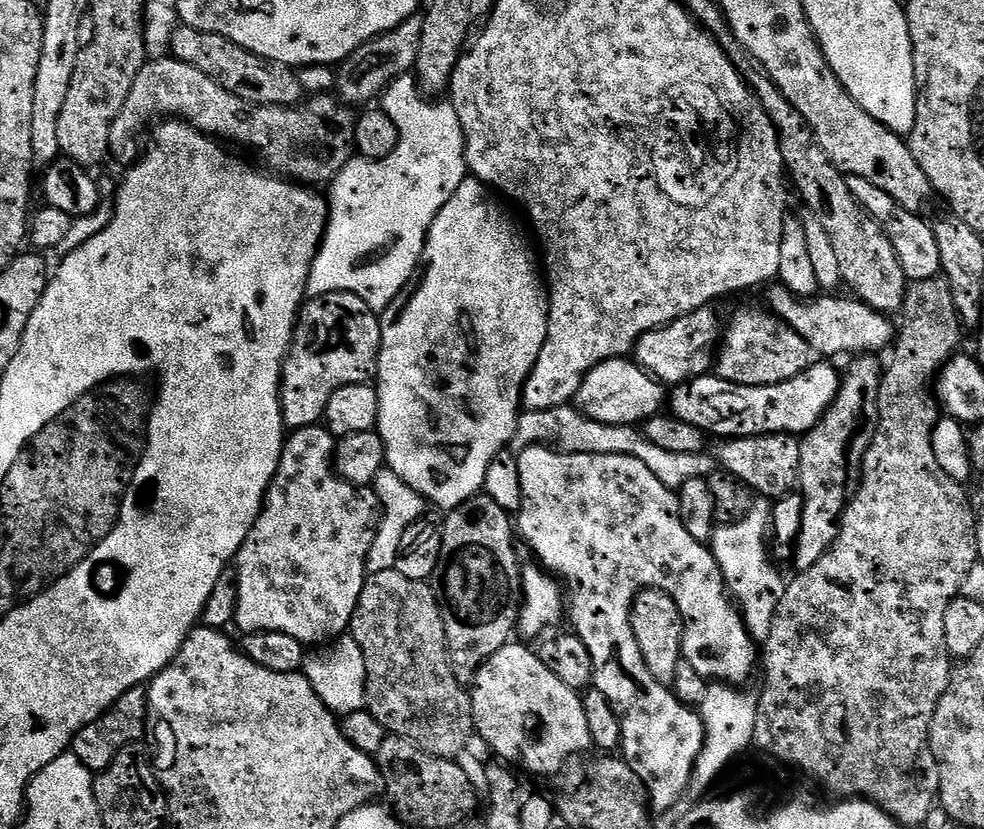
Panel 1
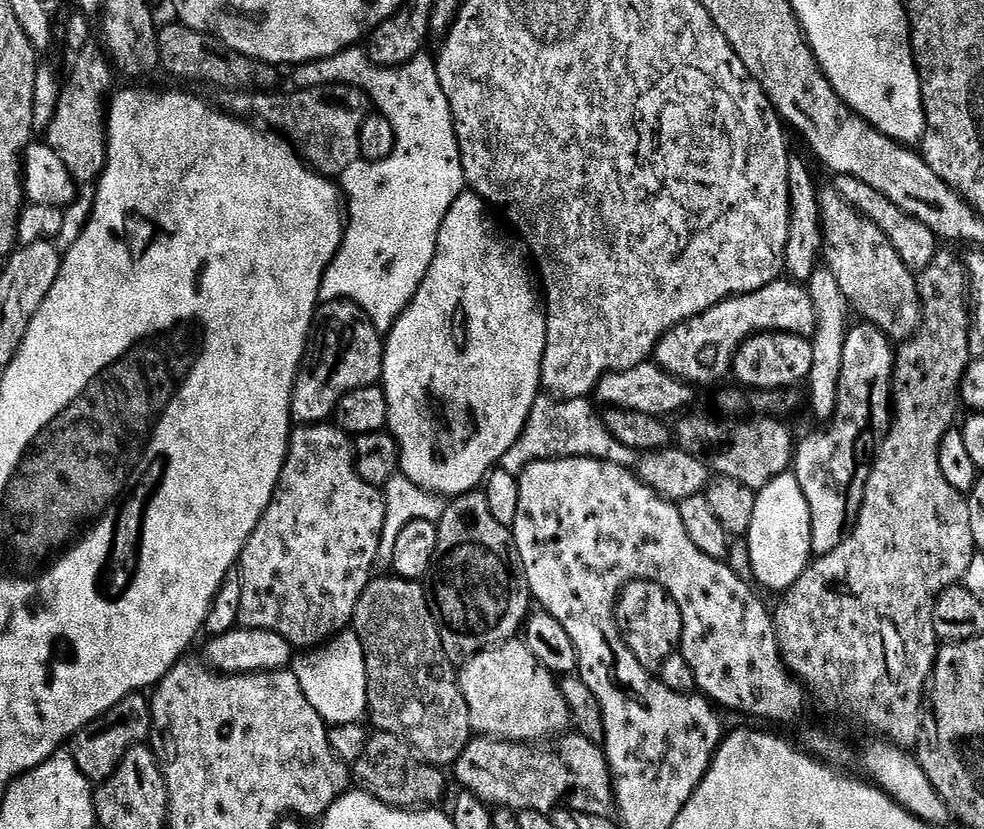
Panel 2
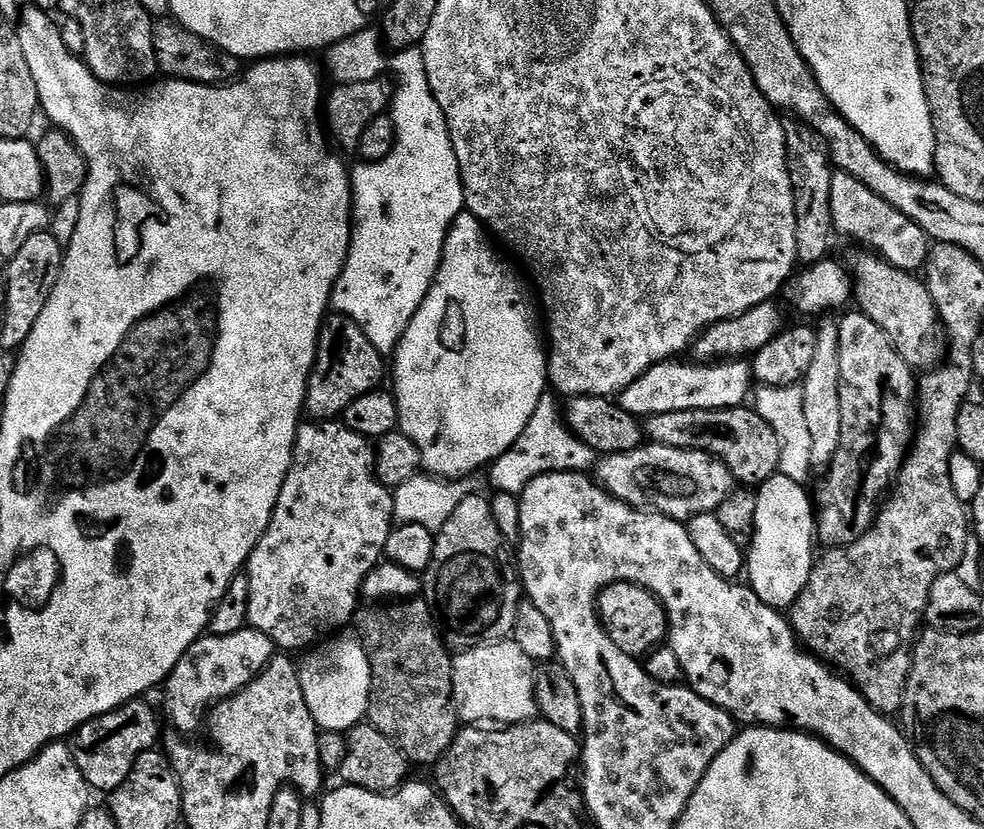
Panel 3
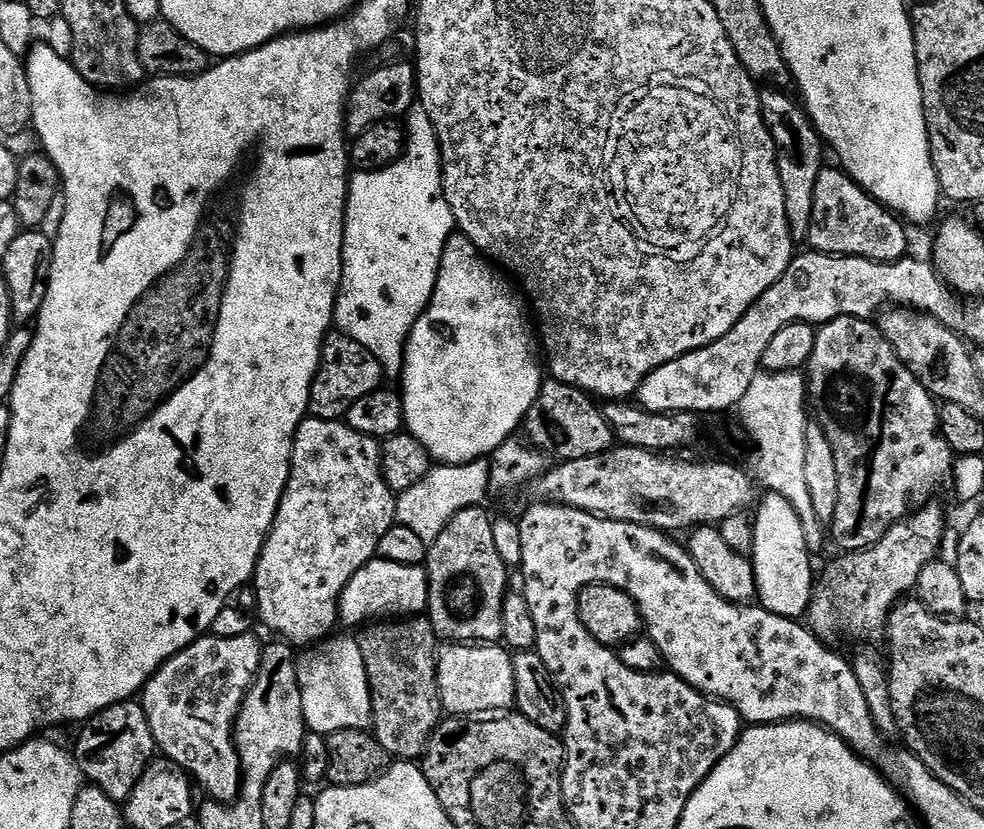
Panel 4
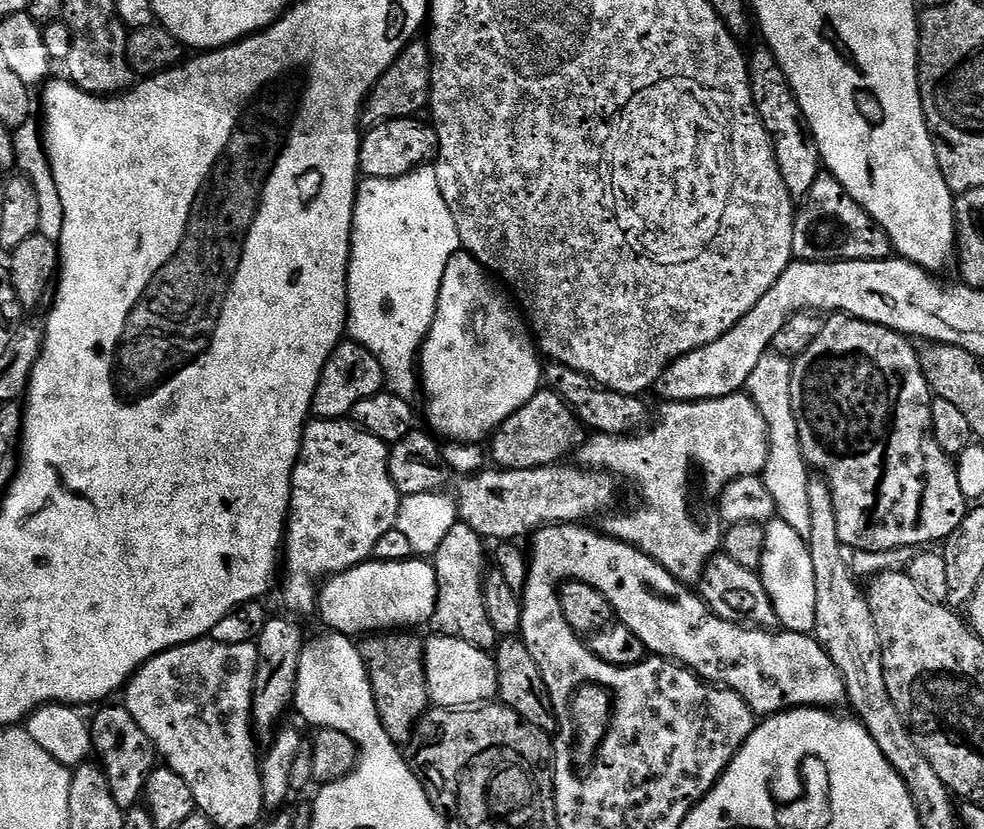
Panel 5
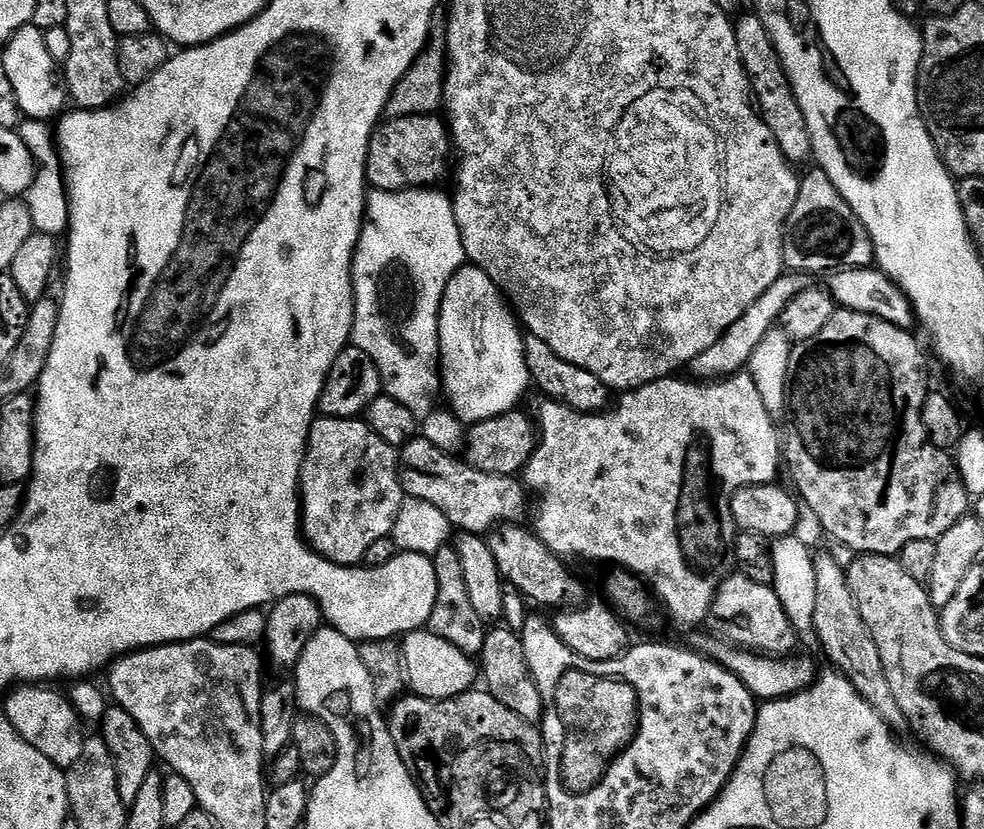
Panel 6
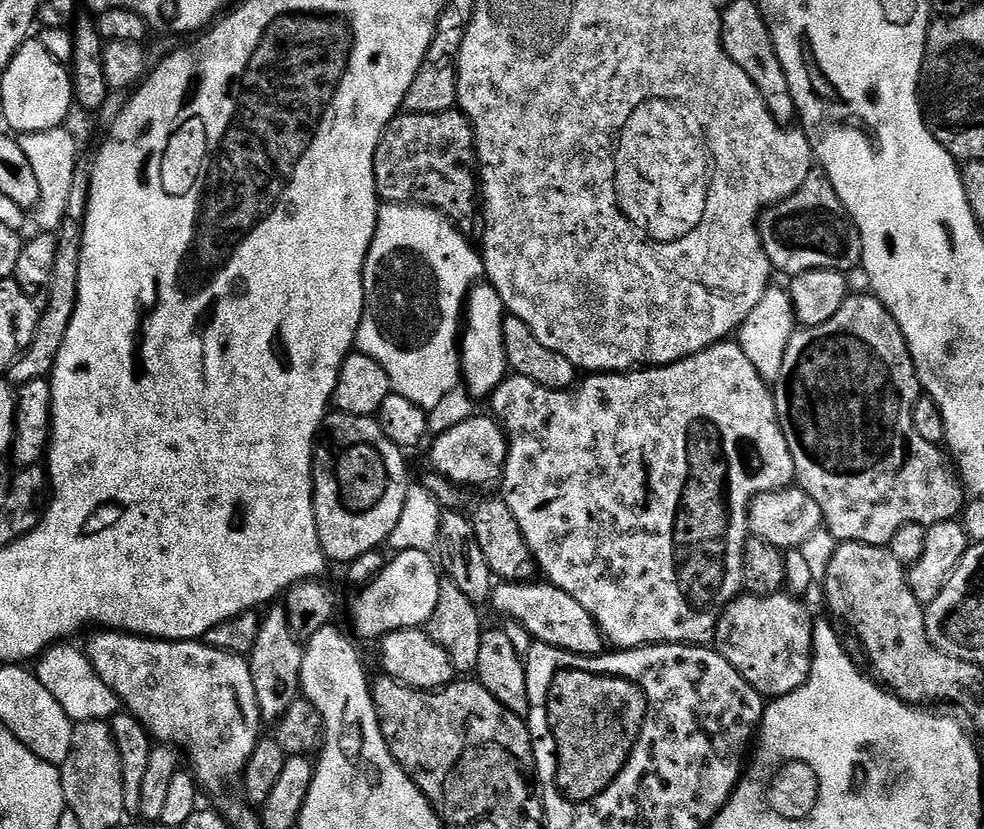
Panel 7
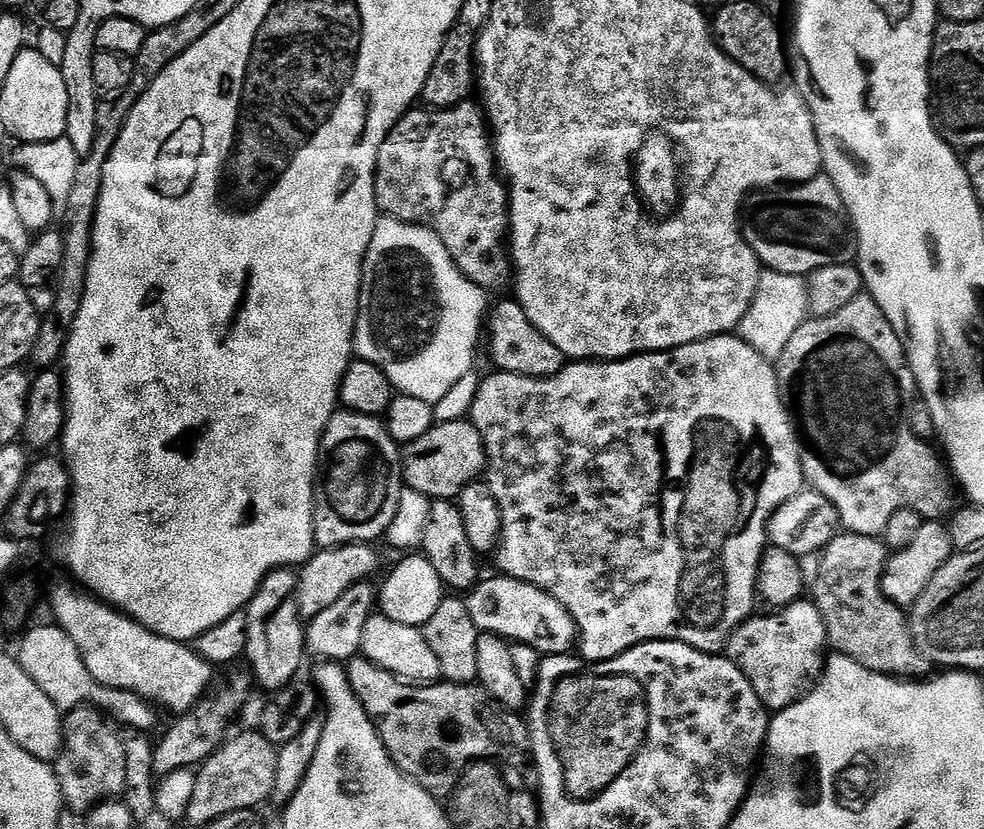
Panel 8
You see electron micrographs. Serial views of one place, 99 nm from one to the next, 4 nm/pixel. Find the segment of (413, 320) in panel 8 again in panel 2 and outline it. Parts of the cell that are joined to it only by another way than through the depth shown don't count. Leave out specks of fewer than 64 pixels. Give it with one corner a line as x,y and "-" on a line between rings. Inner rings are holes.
353,46
330,58
297,64
291,72
297,89
321,88
331,84
353,84
361,88
370,97
375,111
381,116
388,116
396,131
396,145
390,158
378,162
356,160
354,166
338,177
346,197
344,241
332,265
326,270
320,287
321,301
353,300
368,315
372,325
381,334
386,334
404,313
418,286
422,286
422,278
426,278
426,270
430,270
430,262
436,256
442,222
450,206
454,206
466,188
460,143
456,137
456,119
452,116
446,90
442,90
442,82
438,82
435,59
421,54
405,64
385,66
376,63
363,47

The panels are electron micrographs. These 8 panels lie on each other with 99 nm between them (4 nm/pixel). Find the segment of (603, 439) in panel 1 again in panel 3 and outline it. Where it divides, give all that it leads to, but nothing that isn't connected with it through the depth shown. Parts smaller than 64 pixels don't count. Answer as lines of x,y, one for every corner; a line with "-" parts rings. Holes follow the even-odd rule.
544,393
539,399
538,406
535,407
534,414
531,415
530,422
526,424
526,428
522,430
514,445
492,462
490,482
496,492
520,495
526,485
544,473
585,473
596,466
598,453
570,431
564,421
561,403
558,404
557,401
559,402
559,399
555,393

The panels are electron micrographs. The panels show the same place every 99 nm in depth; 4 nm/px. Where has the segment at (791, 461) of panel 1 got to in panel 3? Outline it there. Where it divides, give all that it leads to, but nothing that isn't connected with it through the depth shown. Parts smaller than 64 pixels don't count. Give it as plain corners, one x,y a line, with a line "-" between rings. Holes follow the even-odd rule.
752,406
738,408
720,408
716,412
706,410
674,410
670,414
654,414
643,421
643,435
653,444
674,446
678,450
694,450
695,452
709,452
715,460
720,460
727,466
733,481
744,486
759,486
780,470
780,447
778,434
762,418

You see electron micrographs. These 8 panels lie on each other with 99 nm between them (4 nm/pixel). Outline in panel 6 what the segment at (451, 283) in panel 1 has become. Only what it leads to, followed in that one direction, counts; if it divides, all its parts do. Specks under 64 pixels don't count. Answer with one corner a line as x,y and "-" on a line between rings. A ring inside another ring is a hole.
465,266
456,271
446,286
440,307
440,379
443,395
448,395
452,403
449,404
451,411
465,425
471,426
505,415
519,405
516,403
530,388
524,338
517,313
510,307
499,286
485,272
475,266

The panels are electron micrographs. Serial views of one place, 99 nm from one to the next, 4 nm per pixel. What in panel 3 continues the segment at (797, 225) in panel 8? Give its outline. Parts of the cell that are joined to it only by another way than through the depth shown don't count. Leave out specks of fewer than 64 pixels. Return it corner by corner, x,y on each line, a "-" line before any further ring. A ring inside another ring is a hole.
839,170
833,171
829,210
832,215
831,227
835,231
837,228
842,235
857,240
860,246
882,257
890,266
913,274
923,269
928,257
930,237
922,230
922,226
918,226
918,222
906,218
906,214
890,206
890,202
878,198
878,194
862,186
858,178

